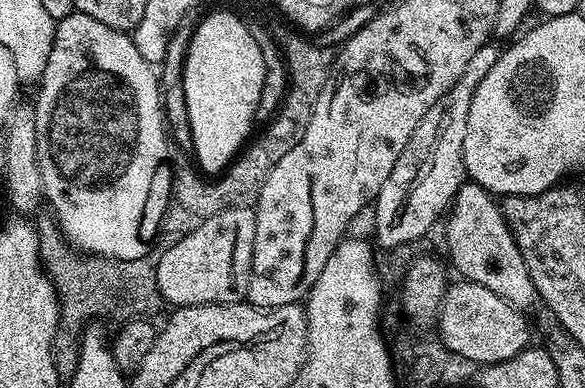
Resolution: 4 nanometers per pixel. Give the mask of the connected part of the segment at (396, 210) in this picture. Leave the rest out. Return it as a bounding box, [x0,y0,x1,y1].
[374,43,498,250]

